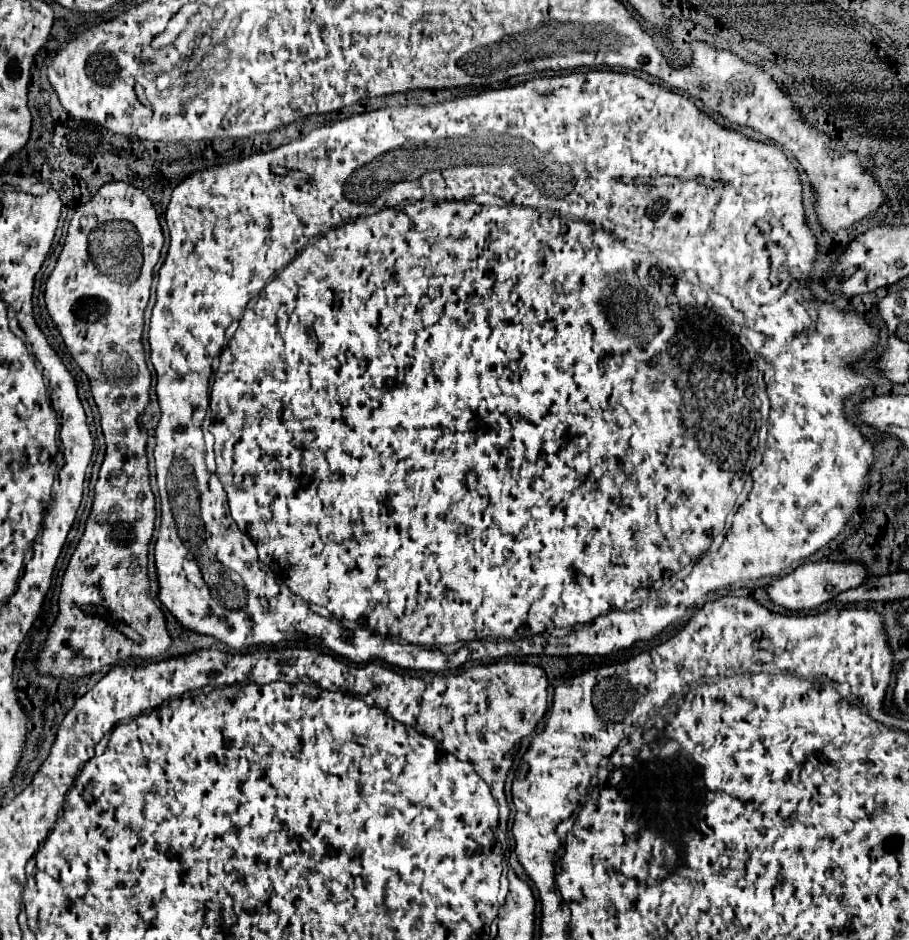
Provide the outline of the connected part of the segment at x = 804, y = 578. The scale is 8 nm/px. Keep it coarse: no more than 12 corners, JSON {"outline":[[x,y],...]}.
{"outline":[[814,562],[766,586],[788,610],[810,610],[866,580],[862,564]]}

